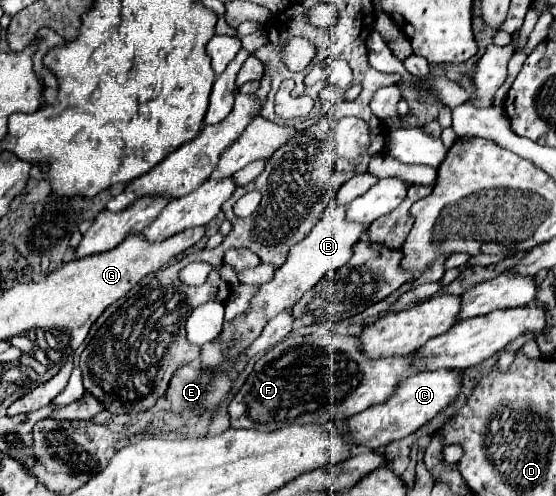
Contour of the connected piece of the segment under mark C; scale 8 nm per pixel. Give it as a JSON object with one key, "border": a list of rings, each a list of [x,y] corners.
{"border":[[[437,369],[437,371],[425,371],[421,375],[407,377],[405,381],[399,383],[397,393],[381,405],[373,405],[353,417],[347,419],[349,433],[353,435],[353,441],[359,443],[361,447],[369,449],[379,449],[391,441],[403,439],[411,433],[415,433],[419,427],[429,423],[437,413],[447,409],[457,395],[463,389],[463,371],[453,371],[453,369]]]}

